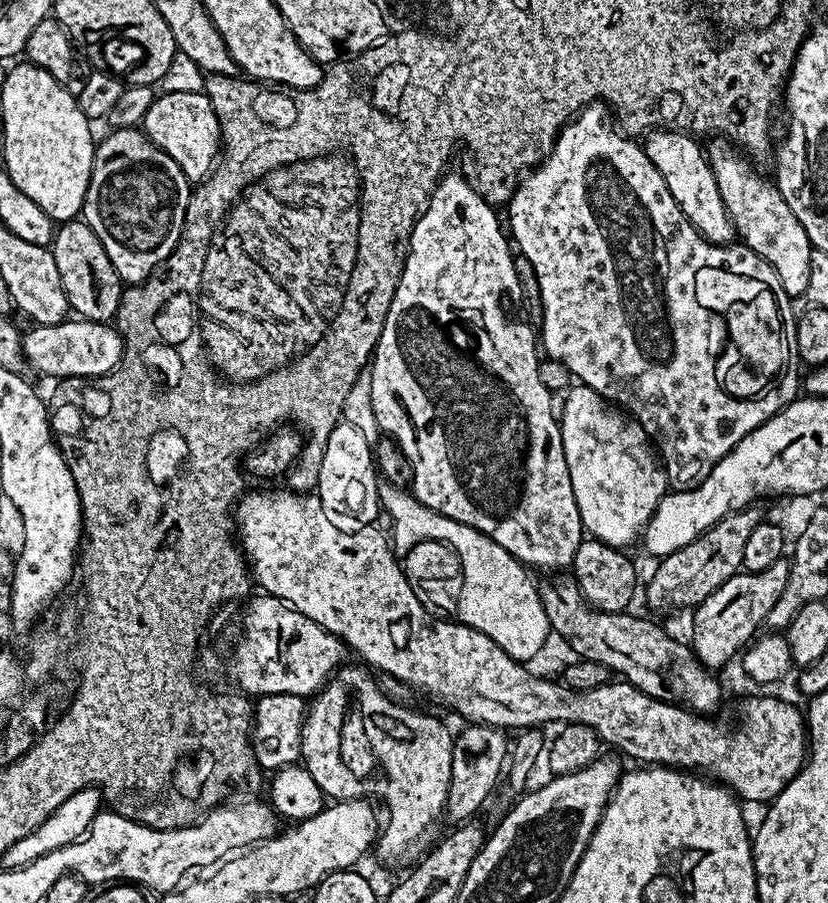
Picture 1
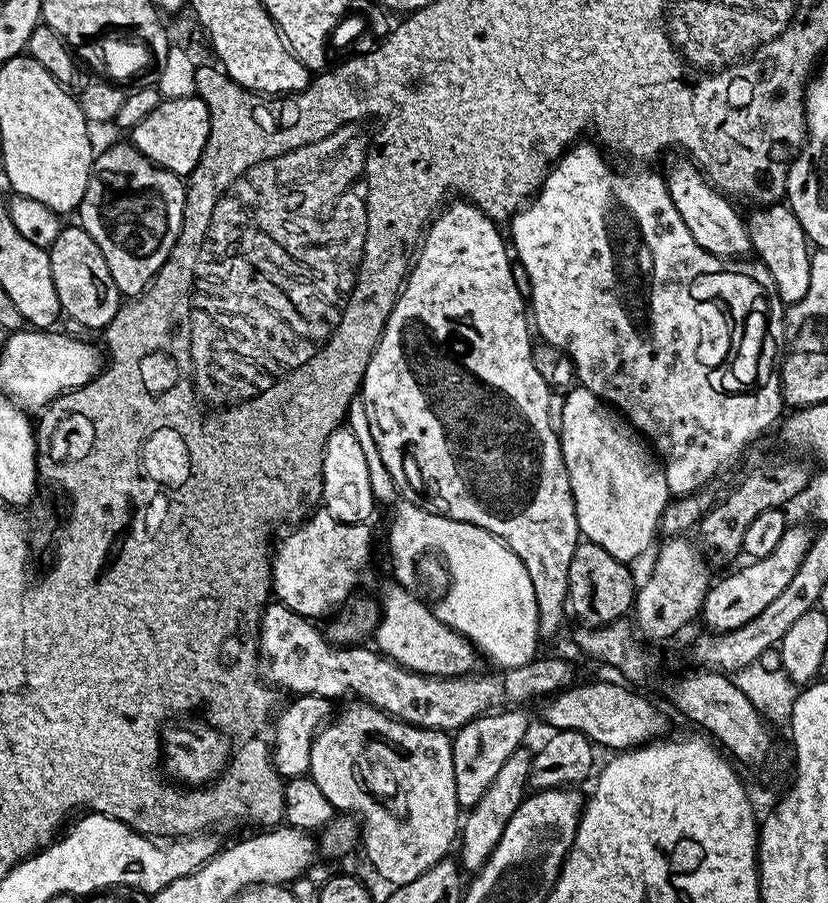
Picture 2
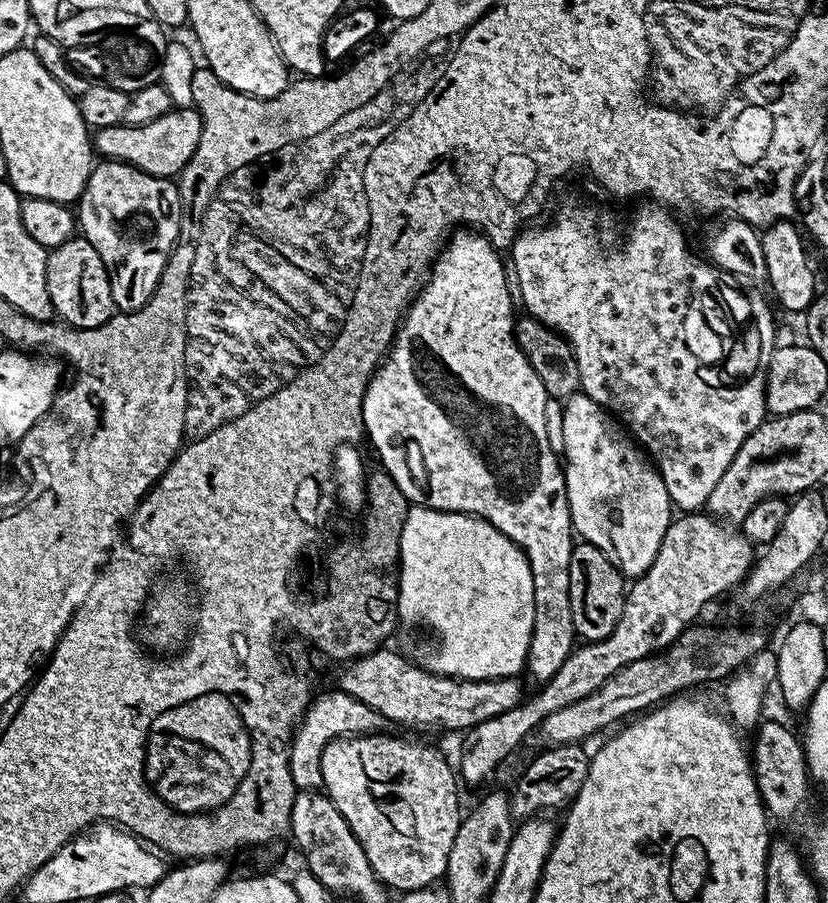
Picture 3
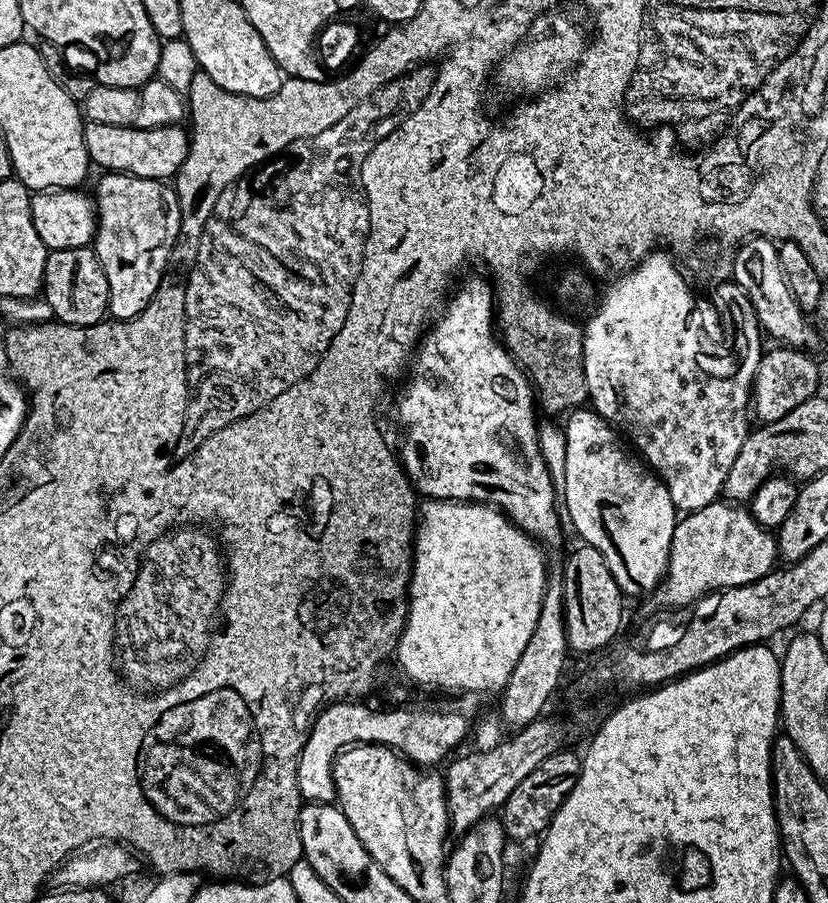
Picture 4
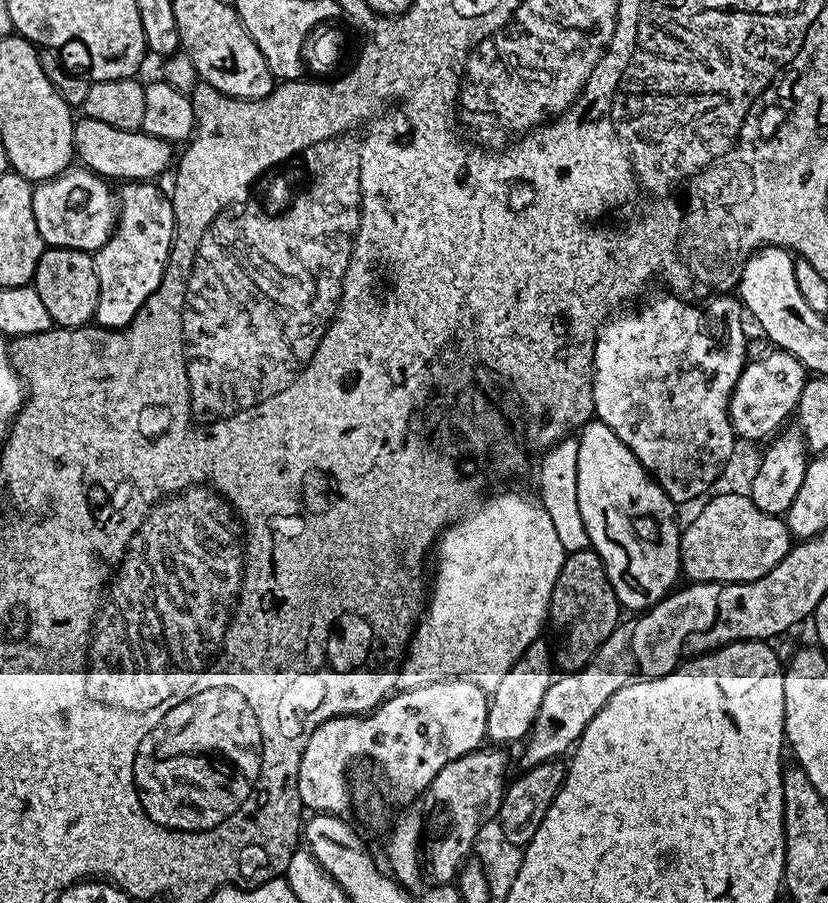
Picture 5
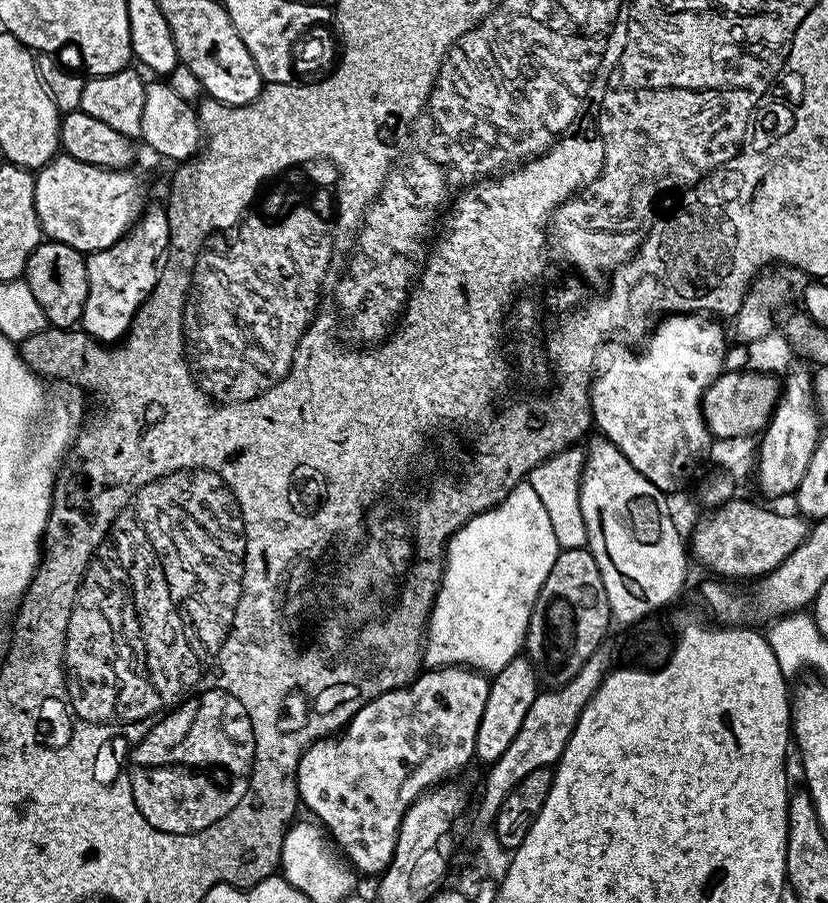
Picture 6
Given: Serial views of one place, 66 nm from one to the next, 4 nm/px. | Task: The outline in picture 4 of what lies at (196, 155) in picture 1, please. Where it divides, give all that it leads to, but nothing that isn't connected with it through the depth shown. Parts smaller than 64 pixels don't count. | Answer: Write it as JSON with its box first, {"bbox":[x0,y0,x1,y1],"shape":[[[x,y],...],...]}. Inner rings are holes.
{"bbox":[84,123,190,181],"shape":[[[85,123],[84,141],[89,161],[95,167],[97,164],[104,172],[129,172],[132,176],[167,181],[175,177],[188,153],[190,136],[182,129],[180,124],[161,128],[137,128]]]}

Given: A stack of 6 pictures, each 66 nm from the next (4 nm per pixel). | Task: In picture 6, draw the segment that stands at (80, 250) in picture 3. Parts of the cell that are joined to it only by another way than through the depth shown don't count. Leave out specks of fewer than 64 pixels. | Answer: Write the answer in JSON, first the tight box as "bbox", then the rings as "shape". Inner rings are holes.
{"bbox":[22,239,88,329],"shape":[[[45,239],[34,250],[34,254],[30,254],[22,279],[45,312],[51,327],[75,329],[79,325],[88,297],[88,262],[85,253],[57,240]]]}

